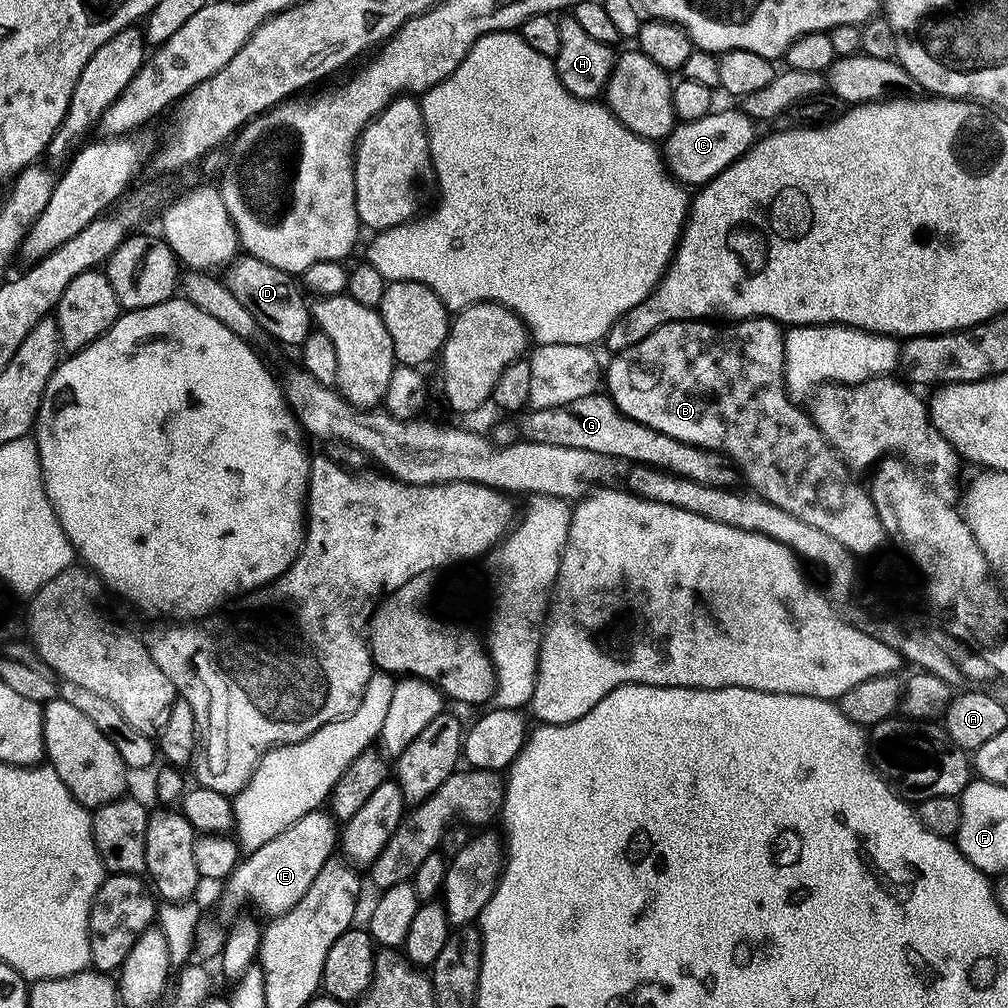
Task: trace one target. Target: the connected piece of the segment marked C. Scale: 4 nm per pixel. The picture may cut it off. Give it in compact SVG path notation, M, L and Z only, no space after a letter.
M732 108L726 109L725 112L713 110L697 120L686 120L677 123L669 136L662 142L662 155L668 171L672 174L673 180L685 186L691 186L691 184L703 186L718 174L722 174L722 170L729 168L739 156L746 154L749 148L756 143L757 139L758 131L756 132L751 118L746 113L735 112Z

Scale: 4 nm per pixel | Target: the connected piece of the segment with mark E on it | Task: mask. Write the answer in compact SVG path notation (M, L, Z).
M319 808L307 812L282 834L276 835L270 842L266 842L266 845L260 846L258 850L243 857L225 881L226 890L222 898L225 906L236 910L248 902L255 901L257 906L268 914L267 916L277 916L292 909L306 894L310 884L322 870L322 866L330 857L333 857L338 844L338 830L334 826L336 826L335 819L327 811Z

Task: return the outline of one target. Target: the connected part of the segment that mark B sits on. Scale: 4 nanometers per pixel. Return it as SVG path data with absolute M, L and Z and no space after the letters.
M754 316L750 320L738 320L735 322L705 322L703 320L675 320L669 324L663 324L655 328L642 342L630 346L611 357L612 361L606 364L606 392L612 397L616 408L623 416L637 420L640 424L645 424L647 428L653 428L656 432L666 434L670 438L680 440L683 444L693 444L699 448L708 448L711 452L722 452L729 460L735 462L741 469L753 468L760 475L762 495L774 506L802 518L802 522L810 522L810 526L818 526L818 530L830 534L830 538L835 538L837 542L842 542L846 550L857 558L863 556L876 556L879 552L884 552L888 548L888 532L884 529L884 520L880 517L880 512L876 509L876 504L872 501L872 496L860 485L860 480L855 476L853 469L847 460L828 443L828 439L820 433L815 419L808 416L799 408L793 397L790 395L788 385L784 377L784 338L785 329L777 324L775 320L770 320L766 316Z

